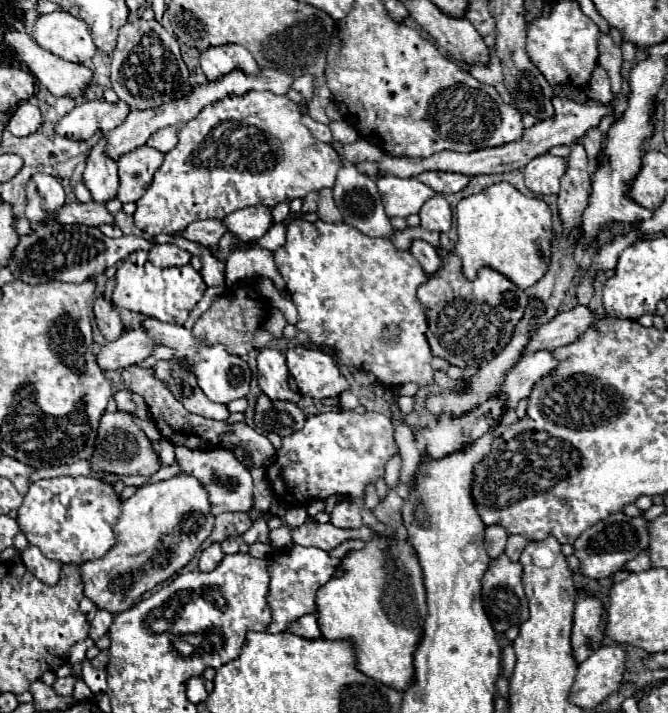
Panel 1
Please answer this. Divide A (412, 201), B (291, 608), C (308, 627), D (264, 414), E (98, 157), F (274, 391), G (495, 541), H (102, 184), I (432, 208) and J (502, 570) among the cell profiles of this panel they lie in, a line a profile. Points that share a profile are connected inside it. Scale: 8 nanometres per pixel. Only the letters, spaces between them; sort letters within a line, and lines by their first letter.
A
B
C
D
E H
F
G
I
J

